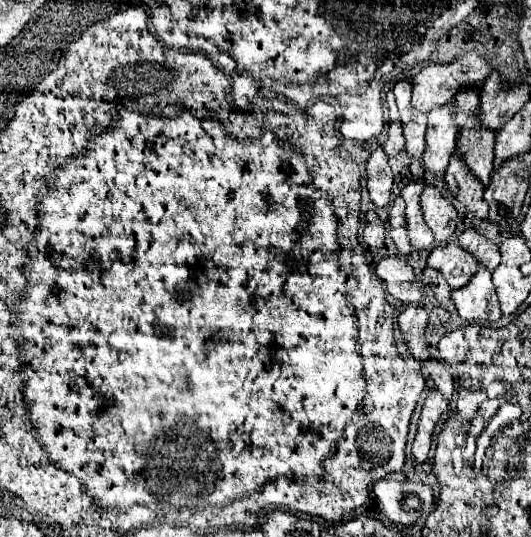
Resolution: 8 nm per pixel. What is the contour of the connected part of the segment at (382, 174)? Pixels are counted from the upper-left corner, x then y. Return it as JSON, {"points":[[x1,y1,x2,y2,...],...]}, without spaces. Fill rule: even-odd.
{"points":[[377,147,367,161,367,187,371,201,377,207,385,207,389,203,393,181,395,177,389,167,389,157,383,151,383,147]]}

